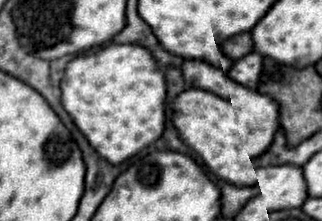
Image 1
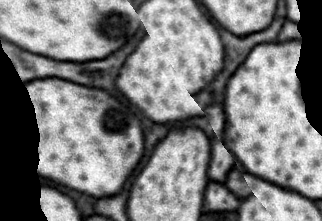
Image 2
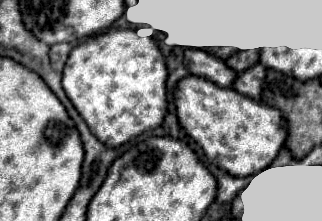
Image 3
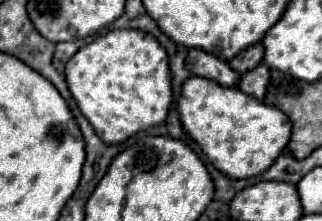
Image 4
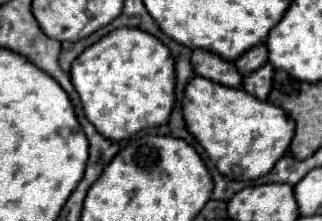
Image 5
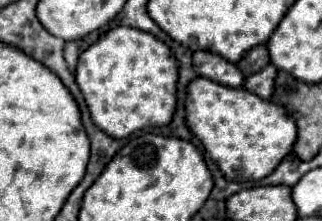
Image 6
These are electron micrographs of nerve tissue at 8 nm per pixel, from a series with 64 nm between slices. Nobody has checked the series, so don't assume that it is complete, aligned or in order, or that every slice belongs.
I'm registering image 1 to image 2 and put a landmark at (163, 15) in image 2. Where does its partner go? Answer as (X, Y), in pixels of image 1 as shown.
(83, 91)

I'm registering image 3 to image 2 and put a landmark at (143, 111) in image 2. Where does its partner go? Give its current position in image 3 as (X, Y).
(145, 131)

